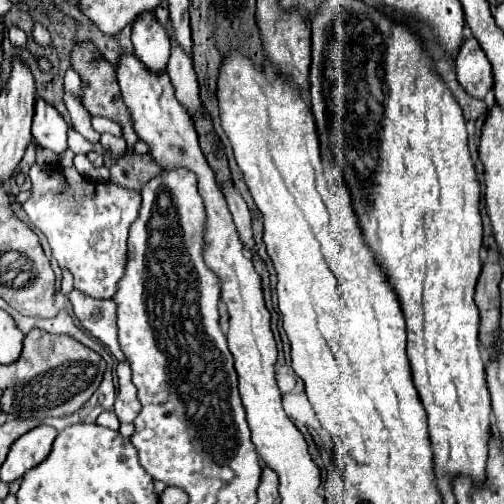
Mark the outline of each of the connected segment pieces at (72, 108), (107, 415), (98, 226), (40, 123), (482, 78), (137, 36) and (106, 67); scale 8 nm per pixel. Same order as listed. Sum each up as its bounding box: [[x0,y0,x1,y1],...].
[[65,92,101,144],[97,412,119,430],[23,166,141,298],[31,98,67,154],[455,36,493,98],[131,14,171,74],[71,42,137,146]]

